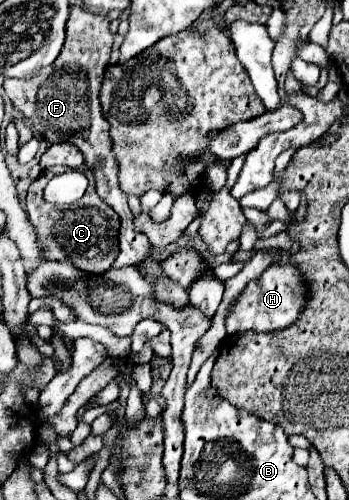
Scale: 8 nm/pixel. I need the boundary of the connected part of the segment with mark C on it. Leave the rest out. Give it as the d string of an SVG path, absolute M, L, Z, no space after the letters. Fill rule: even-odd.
M53 167L53 169L45 169L41 173L41 177L29 187L29 197L27 197L27 213L29 213L29 221L37 233L37 243L41 245L41 249L45 249L43 257L47 259L71 259L73 265L77 265L79 269L85 269L85 273L103 273L105 269L109 269L117 257L117 233L119 233L119 217L117 213L113 213L113 209L109 209L109 205L105 205L103 209L103 201L97 197L95 193L95 185L93 185L93 173L89 175L89 187L83 195L83 199L79 199L77 203L69 205L67 209L59 209L59 205L55 207L53 203L47 203L41 195L43 187L47 185L47 181L51 179L51 175L59 175L63 171L69 171L67 167Z

